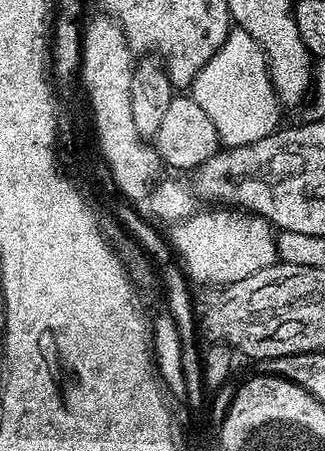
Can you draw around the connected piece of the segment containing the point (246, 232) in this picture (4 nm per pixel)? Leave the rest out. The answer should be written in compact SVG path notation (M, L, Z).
M228 208L211 210L214 211L195 212L173 223L169 229L171 232L168 232L169 245L193 283L225 286L245 279L277 261L276 238L273 229L263 218Z

